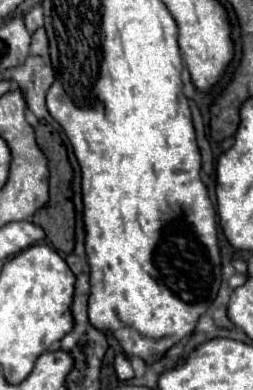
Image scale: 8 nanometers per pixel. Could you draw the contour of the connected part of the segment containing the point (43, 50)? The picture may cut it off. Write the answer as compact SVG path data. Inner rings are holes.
M43 28L35 30L31 36L31 54L33 56L47 56L49 44L47 44L47 34Z

